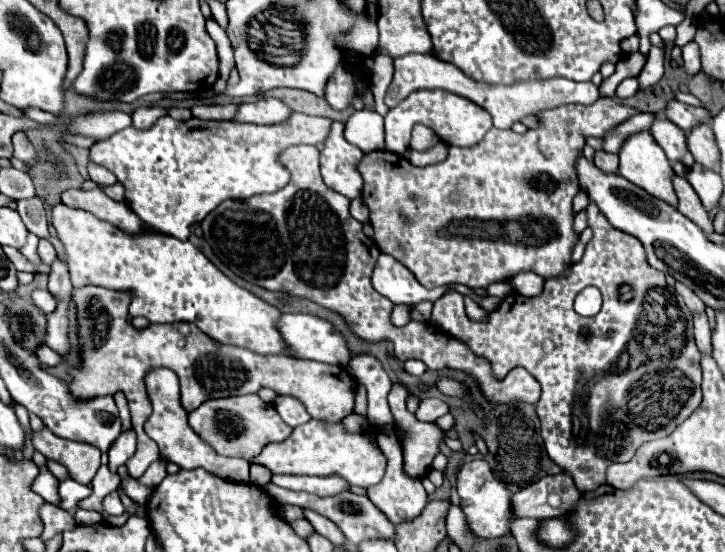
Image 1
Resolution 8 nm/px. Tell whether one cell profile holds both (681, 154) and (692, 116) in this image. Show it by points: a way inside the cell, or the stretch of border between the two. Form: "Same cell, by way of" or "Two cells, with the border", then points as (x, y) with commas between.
Two cells, with the border (662, 115), (664, 117), (668, 117), (668, 119), (671, 120), (672, 123), (675, 123), (681, 130), (684, 130), (687, 133)

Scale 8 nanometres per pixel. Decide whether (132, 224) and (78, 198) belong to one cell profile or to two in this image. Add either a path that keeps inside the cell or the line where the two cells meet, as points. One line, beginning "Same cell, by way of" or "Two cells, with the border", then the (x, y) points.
Same cell, by way of (127, 219)

